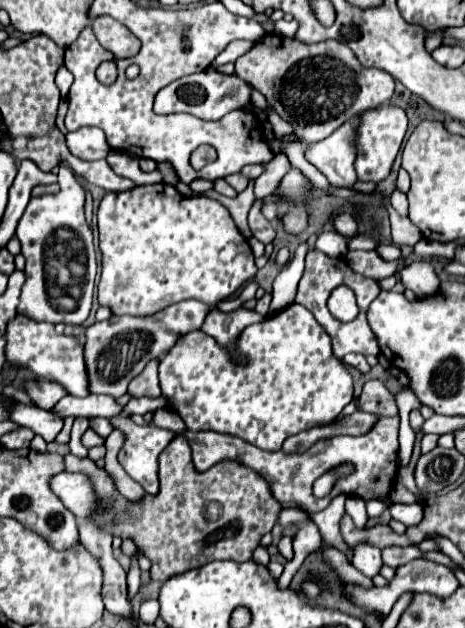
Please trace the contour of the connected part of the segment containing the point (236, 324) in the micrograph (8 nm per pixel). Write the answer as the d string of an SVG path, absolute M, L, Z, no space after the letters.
M238 308L228 314L214 310L206 316L201 330L214 336L218 340L218 344L226 352L232 352L232 358L236 360L236 356L240 356L236 352L236 340L240 336L240 332L250 324L258 324L260 320L266 320L266 316L260 316L254 310L246 310L246 308Z

